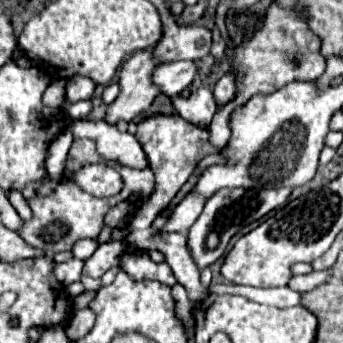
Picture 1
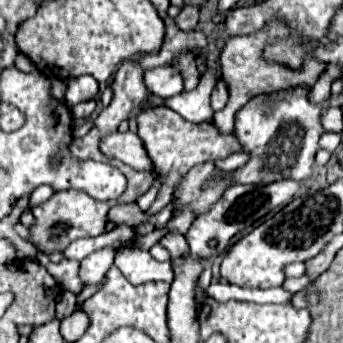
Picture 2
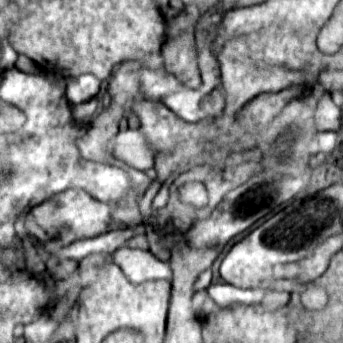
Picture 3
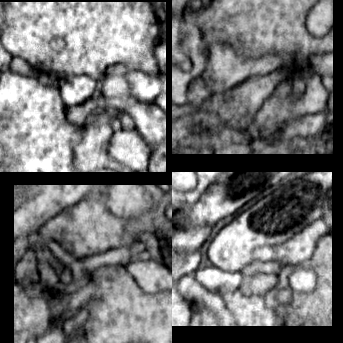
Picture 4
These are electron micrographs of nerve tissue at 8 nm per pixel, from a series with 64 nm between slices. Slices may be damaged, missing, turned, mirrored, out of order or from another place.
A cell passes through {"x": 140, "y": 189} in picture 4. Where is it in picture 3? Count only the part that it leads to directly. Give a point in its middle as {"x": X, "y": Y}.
{"x": 43, "y": 154}

